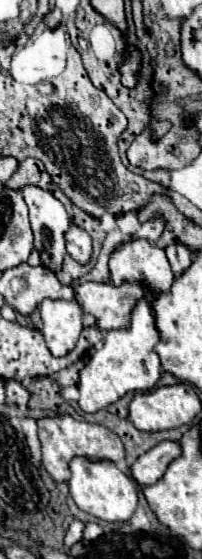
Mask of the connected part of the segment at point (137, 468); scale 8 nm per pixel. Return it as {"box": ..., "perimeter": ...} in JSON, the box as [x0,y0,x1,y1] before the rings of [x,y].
{"box":[128,441,180,487],"perimeter":[[[162,441],[150,451],[146,451],[144,455],[140,455],[134,461],[134,465],[128,469],[128,475],[140,487],[154,485],[164,475],[170,461],[174,461],[176,457],[180,457],[180,445],[174,441]]]}

